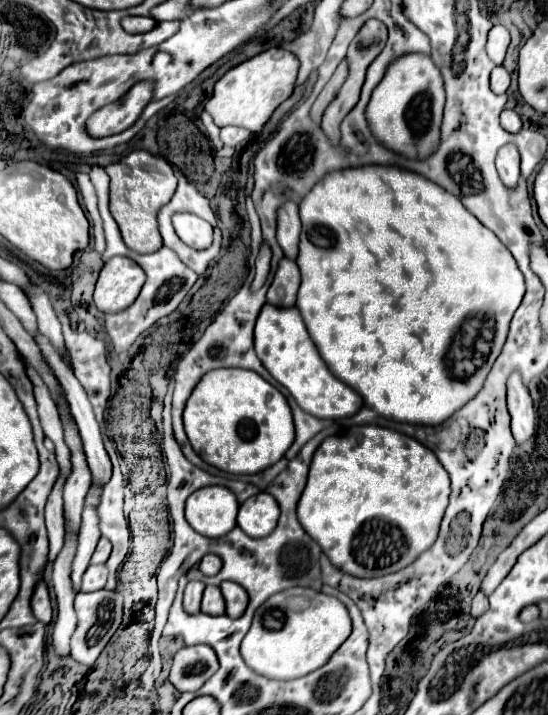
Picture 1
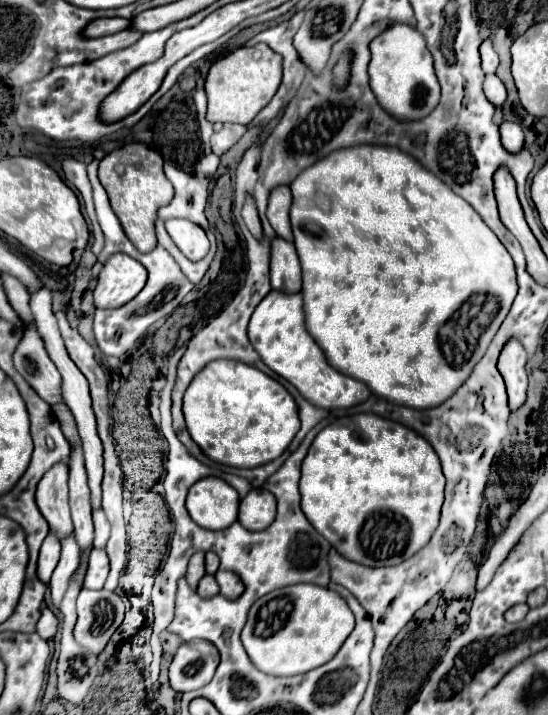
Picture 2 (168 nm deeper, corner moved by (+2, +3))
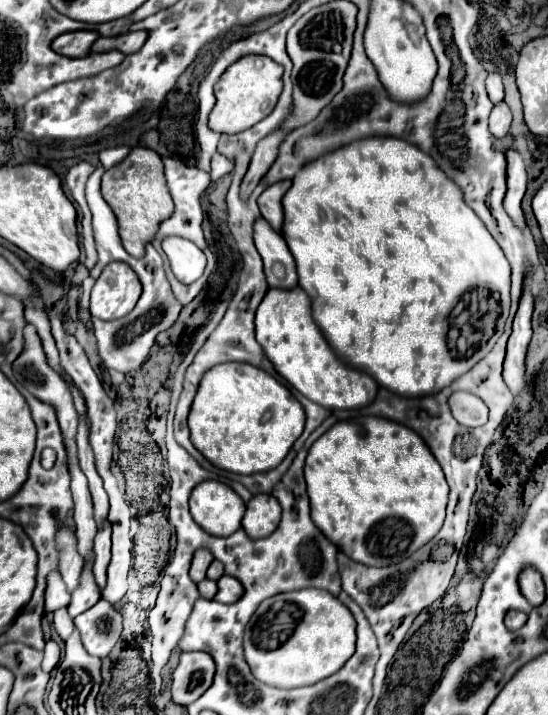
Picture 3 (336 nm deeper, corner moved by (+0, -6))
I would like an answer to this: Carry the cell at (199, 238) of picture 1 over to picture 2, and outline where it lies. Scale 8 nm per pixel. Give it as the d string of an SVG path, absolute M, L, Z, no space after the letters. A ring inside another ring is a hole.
M174 218L174 220L166 220L166 232L170 234L172 242L188 260L198 262L208 254L210 242L206 238L206 232L200 226L188 220Z

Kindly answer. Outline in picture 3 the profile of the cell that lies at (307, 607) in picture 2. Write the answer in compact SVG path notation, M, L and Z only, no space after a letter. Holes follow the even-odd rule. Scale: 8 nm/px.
M300 589L260 603L244 631L244 657L254 677L266 685L292 689L336 673L354 653L356 621L346 605L322 589Z

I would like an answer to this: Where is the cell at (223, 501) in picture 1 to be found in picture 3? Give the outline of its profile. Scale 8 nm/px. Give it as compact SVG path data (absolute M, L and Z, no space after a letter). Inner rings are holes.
M202 481L190 495L190 515L206 533L228 537L240 529L244 501L220 481Z

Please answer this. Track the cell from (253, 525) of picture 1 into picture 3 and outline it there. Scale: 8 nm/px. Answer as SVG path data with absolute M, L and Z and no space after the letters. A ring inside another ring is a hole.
M254 495L248 505L242 519L242 529L252 539L268 537L280 523L280 505L272 495Z

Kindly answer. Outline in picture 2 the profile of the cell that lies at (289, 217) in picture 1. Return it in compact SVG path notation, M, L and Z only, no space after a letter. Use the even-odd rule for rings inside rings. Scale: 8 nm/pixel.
M282 184L270 190L270 198L268 198L268 222L274 228L274 232L278 236L282 236L284 240L292 242L292 228L290 228L290 206L292 206L292 192L290 186Z

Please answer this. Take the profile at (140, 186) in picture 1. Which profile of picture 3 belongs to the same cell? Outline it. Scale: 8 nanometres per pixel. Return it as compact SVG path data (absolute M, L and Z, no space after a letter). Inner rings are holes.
M134 147L122 163L102 175L102 197L116 213L124 249L134 257L146 253L146 245L154 239L160 221L168 219L174 211L174 201L164 179L162 159L156 151L146 147Z

